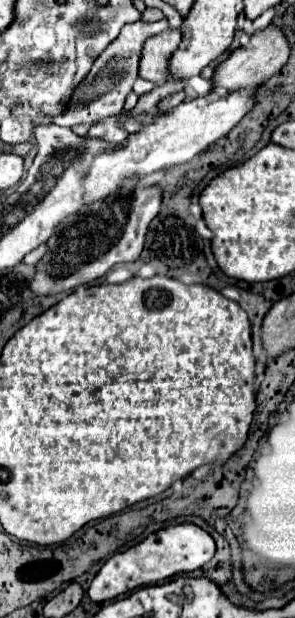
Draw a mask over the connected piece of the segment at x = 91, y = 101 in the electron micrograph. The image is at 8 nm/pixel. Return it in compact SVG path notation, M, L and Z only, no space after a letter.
M138 20L134 24L126 24L122 28L120 36L96 58L90 74L72 92L70 102L66 104L64 112L54 116L52 122L58 126L74 126L74 124L84 124L84 122L96 122L106 116L114 116L114 114L122 112L124 100L138 78L136 72L138 72L142 44L146 42L146 38L166 30L166 26L168 26L168 20L158 20L158 22L150 22L150 24Z

